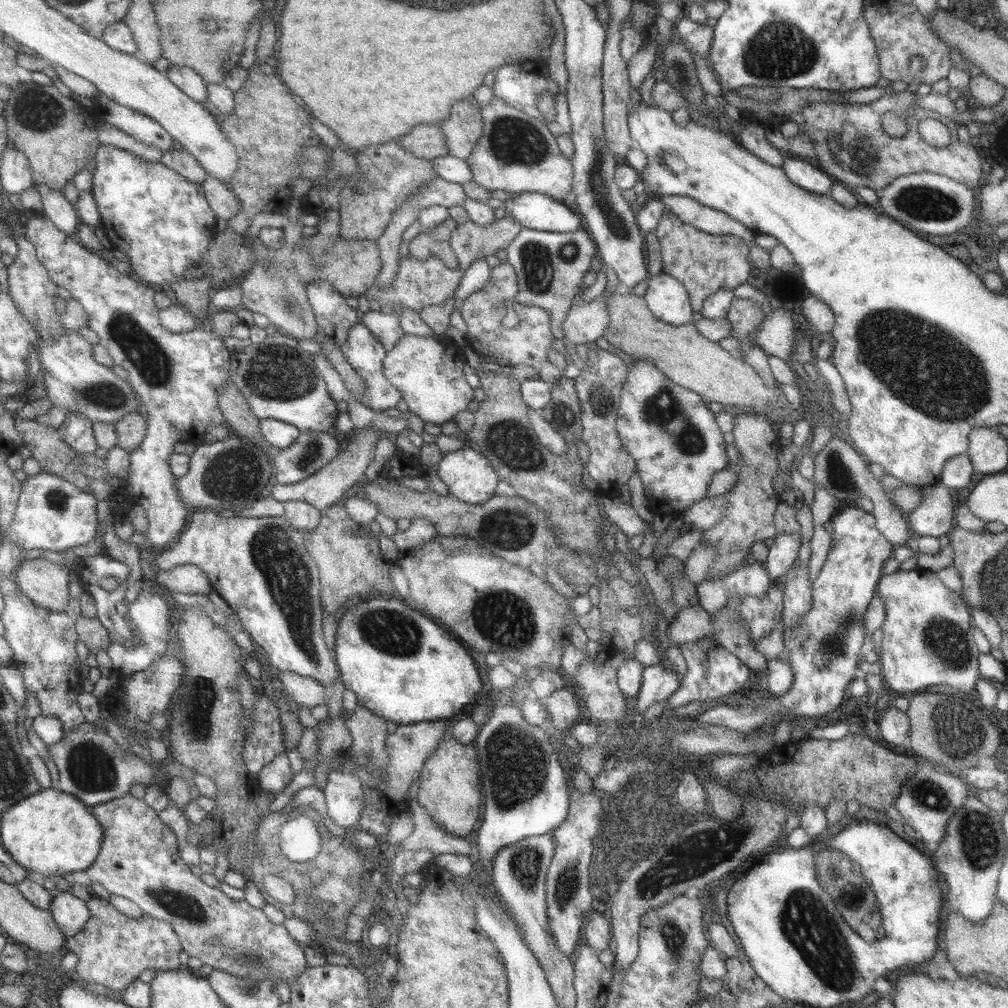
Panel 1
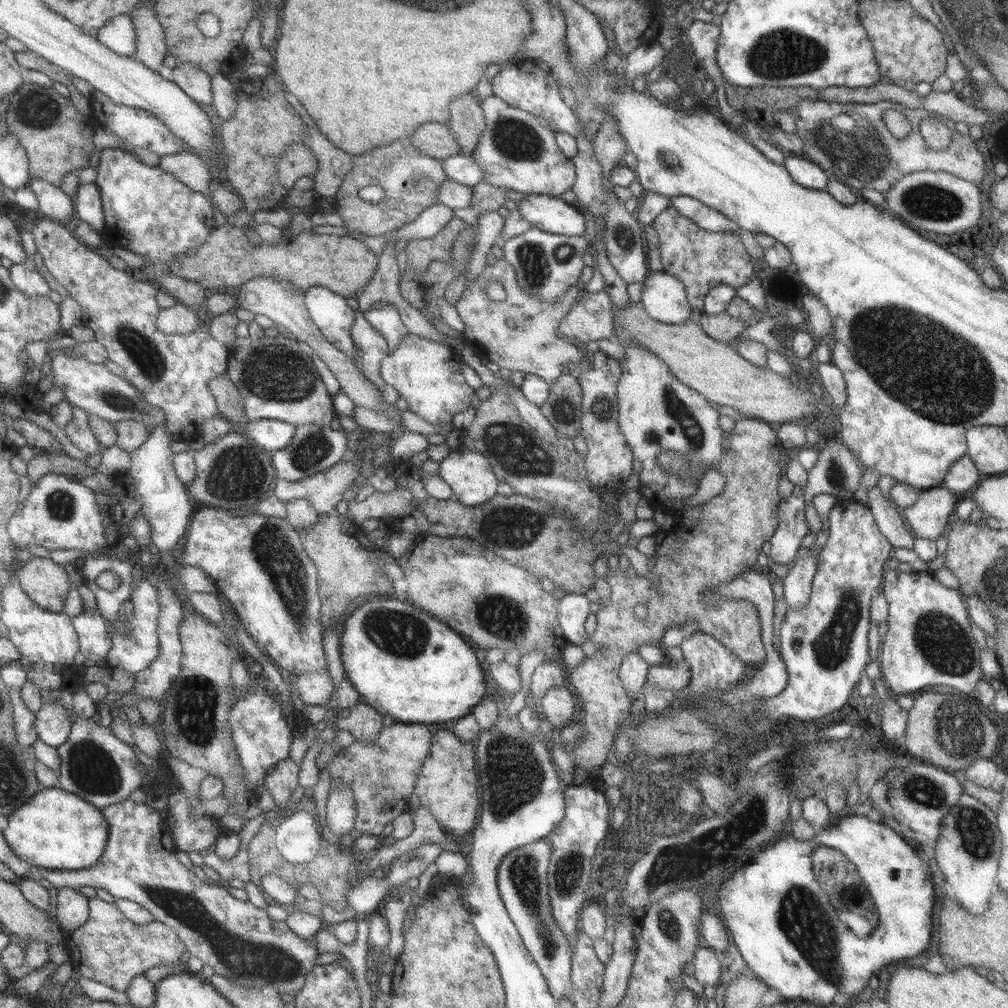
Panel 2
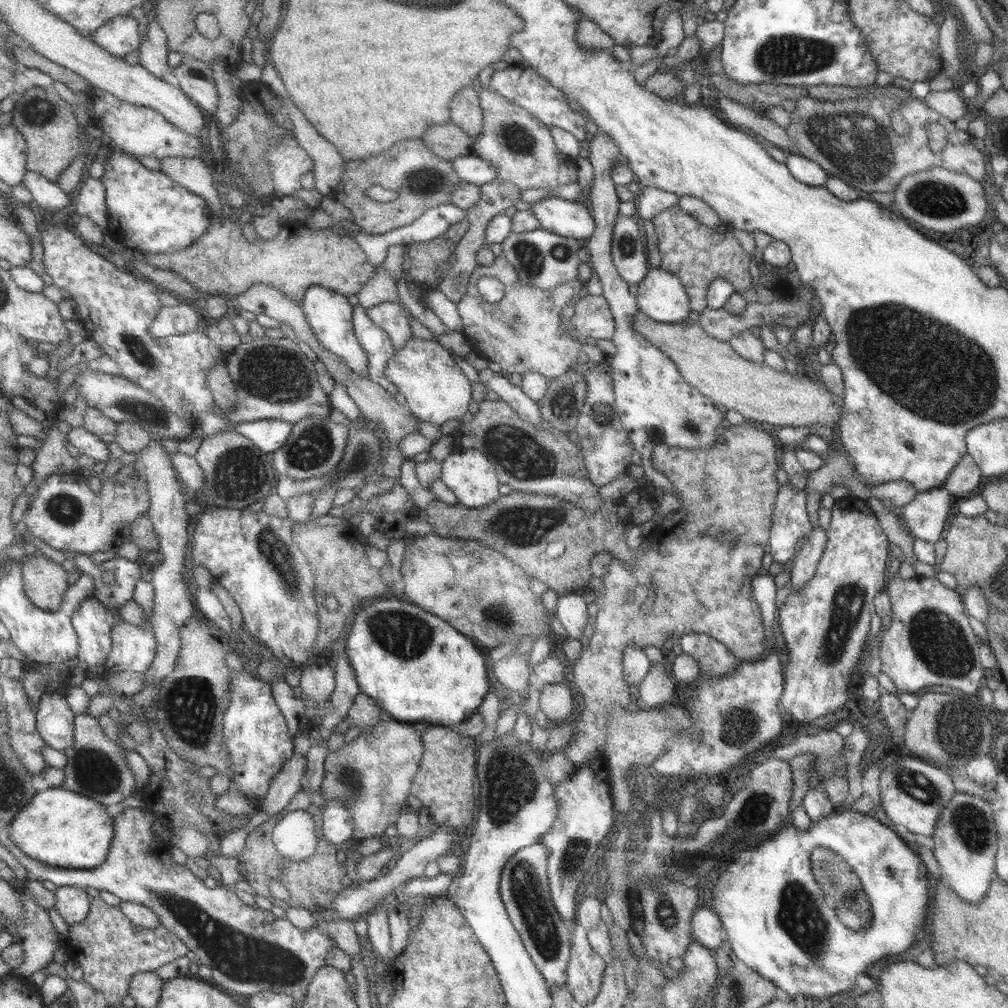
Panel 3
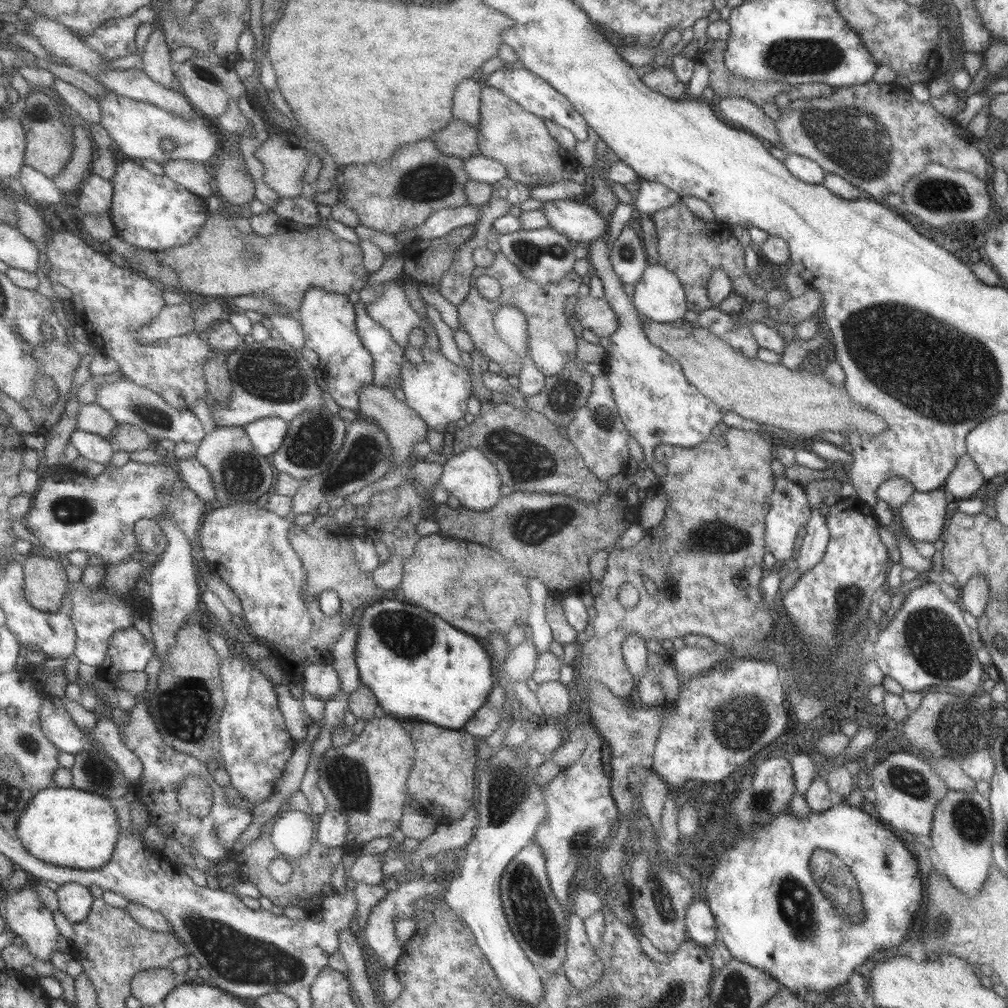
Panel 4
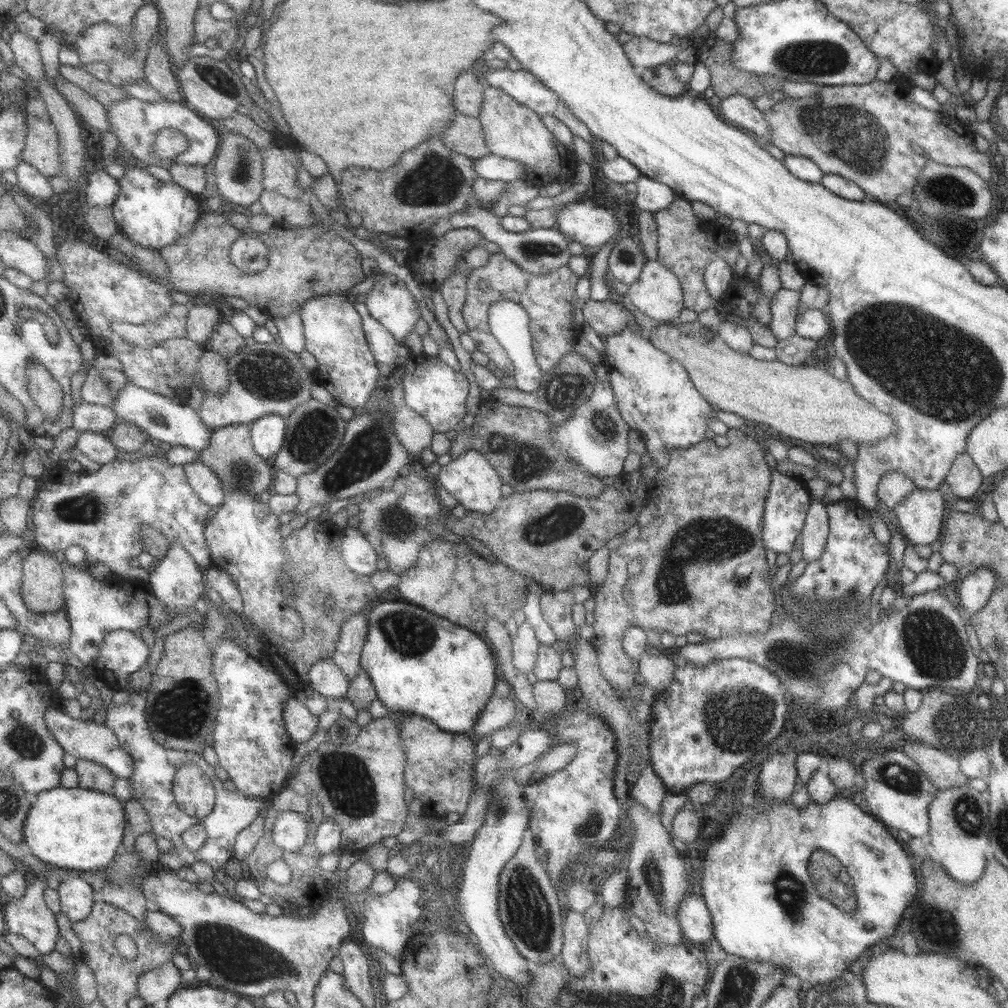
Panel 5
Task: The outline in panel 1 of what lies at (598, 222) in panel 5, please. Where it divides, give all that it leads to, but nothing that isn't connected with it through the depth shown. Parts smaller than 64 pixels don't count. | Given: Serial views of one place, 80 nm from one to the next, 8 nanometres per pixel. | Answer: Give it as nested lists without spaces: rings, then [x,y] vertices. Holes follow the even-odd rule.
[[[538,192],[512,193],[504,203],[507,213],[513,215],[525,228],[546,232],[567,232],[567,234],[580,229],[579,213],[576,209],[564,205],[551,195]]]

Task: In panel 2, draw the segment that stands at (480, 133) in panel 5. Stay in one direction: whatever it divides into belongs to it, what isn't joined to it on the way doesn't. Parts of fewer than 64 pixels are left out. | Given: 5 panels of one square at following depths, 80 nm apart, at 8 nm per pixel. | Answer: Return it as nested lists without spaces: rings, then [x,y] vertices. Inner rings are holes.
[[[430,122],[422,124],[409,141],[423,154],[444,159],[460,154],[460,144],[452,133],[449,123]]]

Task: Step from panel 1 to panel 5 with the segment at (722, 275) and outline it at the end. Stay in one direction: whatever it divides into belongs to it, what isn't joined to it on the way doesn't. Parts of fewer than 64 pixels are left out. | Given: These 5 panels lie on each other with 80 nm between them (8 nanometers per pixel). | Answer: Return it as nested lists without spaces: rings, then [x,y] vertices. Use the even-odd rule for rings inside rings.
[[[677,196],[666,208],[652,213],[657,230],[658,256],[656,261],[666,266],[680,282],[684,307],[693,312],[717,306],[717,301],[709,296],[702,278],[705,267],[712,258],[722,258],[732,269],[739,254],[735,235],[725,223],[720,221],[705,222],[699,220],[692,211],[690,202]],[[780,287],[770,298],[771,321],[768,327],[775,338],[787,339],[795,337],[796,306],[799,300],[798,291]]]

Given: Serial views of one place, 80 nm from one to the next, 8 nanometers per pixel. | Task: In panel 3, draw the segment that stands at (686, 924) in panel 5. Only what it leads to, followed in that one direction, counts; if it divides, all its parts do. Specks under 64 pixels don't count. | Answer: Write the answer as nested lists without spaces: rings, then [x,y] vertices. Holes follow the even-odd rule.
[[[700,903],[691,917],[689,926],[691,926],[692,940],[705,948],[717,950],[726,940],[726,933],[721,928],[719,918],[708,904]]]

